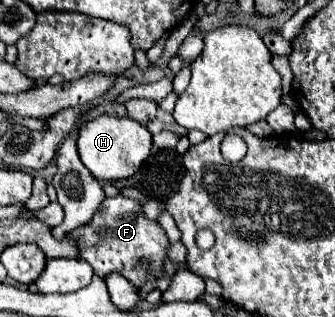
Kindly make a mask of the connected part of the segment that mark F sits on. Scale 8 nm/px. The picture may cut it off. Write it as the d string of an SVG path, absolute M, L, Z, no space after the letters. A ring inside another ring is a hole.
M122 195L106 197L96 215L92 217L92 221L88 225L74 229L70 237L78 243L80 257L84 257L84 261L88 261L94 273L100 273L100 277L118 271L136 287L142 287L148 281L152 281L152 275L162 277L162 263L166 259L168 237L156 221L148 221L142 215L142 205L134 199ZM142 259L150 263L150 273L142 269L140 265Z

